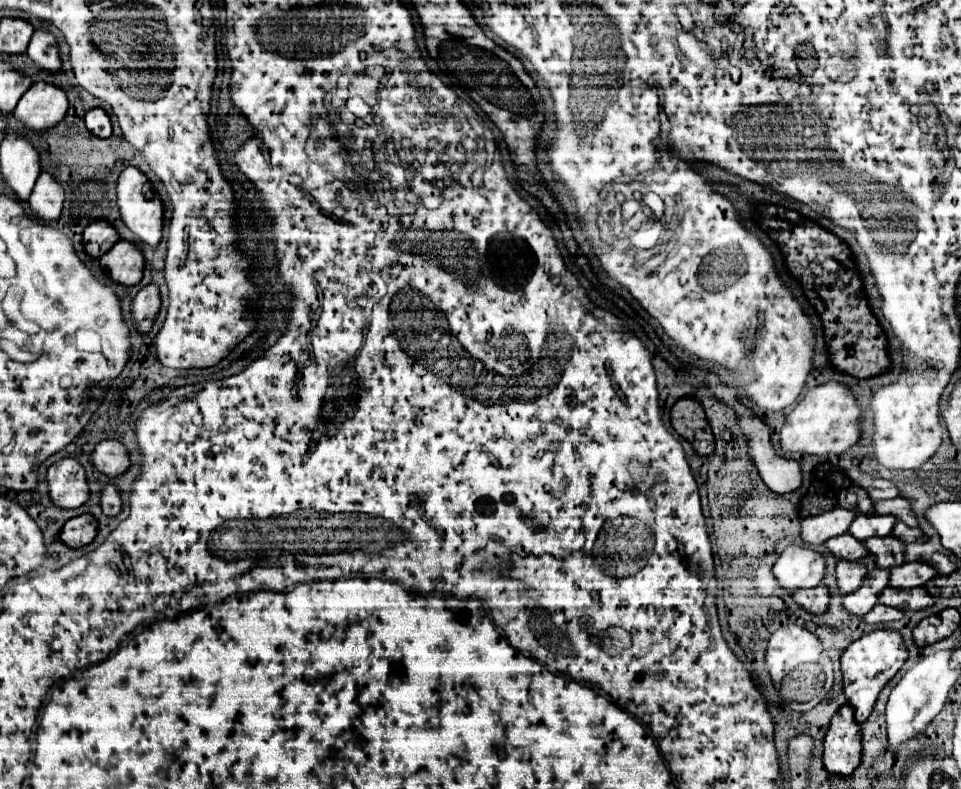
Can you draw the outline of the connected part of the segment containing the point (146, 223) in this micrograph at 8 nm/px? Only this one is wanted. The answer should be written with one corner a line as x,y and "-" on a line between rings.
125,168
117,182
117,198
127,228
145,244
157,246
163,230
163,200
153,190
149,178
139,168

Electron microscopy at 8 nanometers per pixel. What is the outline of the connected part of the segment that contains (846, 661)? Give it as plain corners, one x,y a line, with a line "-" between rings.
873,630
859,640
855,640
841,656
841,670
843,670
843,692
849,704
855,708
855,720
861,724
871,714
879,692
885,684
899,672
903,662
907,660
907,648
903,644
901,632
897,630

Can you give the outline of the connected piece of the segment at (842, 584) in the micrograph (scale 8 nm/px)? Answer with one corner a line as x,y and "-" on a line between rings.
865,556
863,560
859,562
847,562
847,560
839,560
837,564
837,582
839,582
839,588
841,592
845,594
851,594
855,592
863,578
875,568
875,558
873,556

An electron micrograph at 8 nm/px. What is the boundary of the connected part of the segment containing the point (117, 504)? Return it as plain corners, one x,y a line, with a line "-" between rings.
113,484
105,486
105,490
101,494
101,508
103,508
103,512
107,516
117,516
121,512
121,506
123,504
121,504
121,492
119,492
119,488
113,486

